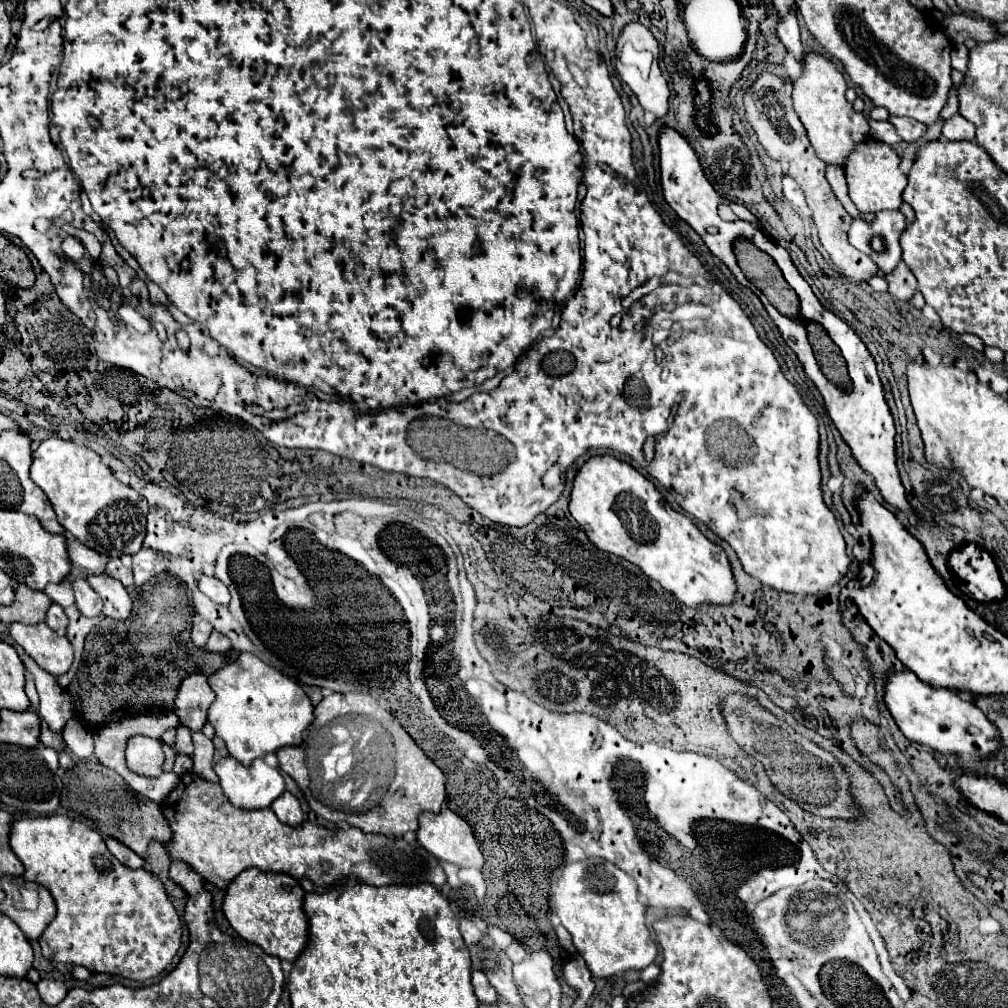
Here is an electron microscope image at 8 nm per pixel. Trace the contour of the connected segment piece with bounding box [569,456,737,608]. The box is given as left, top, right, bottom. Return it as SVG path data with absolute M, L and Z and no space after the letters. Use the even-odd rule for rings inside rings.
M595 456L585 462L573 482L573 490L569 496L569 512L597 548L639 566L643 574L661 584L661 588L671 592L681 604L697 608L699 604L731 606L735 602L737 584L725 550L719 544L707 540L687 516L669 508L663 496L655 490L655 486L627 462L621 462L613 456Z

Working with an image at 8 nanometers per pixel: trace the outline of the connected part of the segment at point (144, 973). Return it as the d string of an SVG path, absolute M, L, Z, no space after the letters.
M59 814L11 822L9 844L25 866L23 878L49 888L57 904L57 916L39 936L43 958L61 964L77 964L89 968L91 972L107 972L139 982L159 976L169 966L181 946L181 920L169 902L161 880L143 868L125 868L107 852L105 840L95 830Z

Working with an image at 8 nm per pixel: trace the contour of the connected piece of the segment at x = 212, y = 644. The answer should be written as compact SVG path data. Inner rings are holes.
M211 632L211 636L209 636L209 640L207 640L207 650L211 650L211 652L227 652L231 648L231 644L229 644L229 638L227 636L221 636L219 632Z

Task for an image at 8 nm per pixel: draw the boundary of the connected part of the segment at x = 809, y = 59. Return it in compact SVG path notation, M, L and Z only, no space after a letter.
M805 48L801 76L793 82L793 104L799 114L807 136L821 160L827 164L845 164L845 156L853 150L857 140L863 140L869 134L869 120L863 112L855 112L853 104L845 98L847 80L845 74L821 52Z

